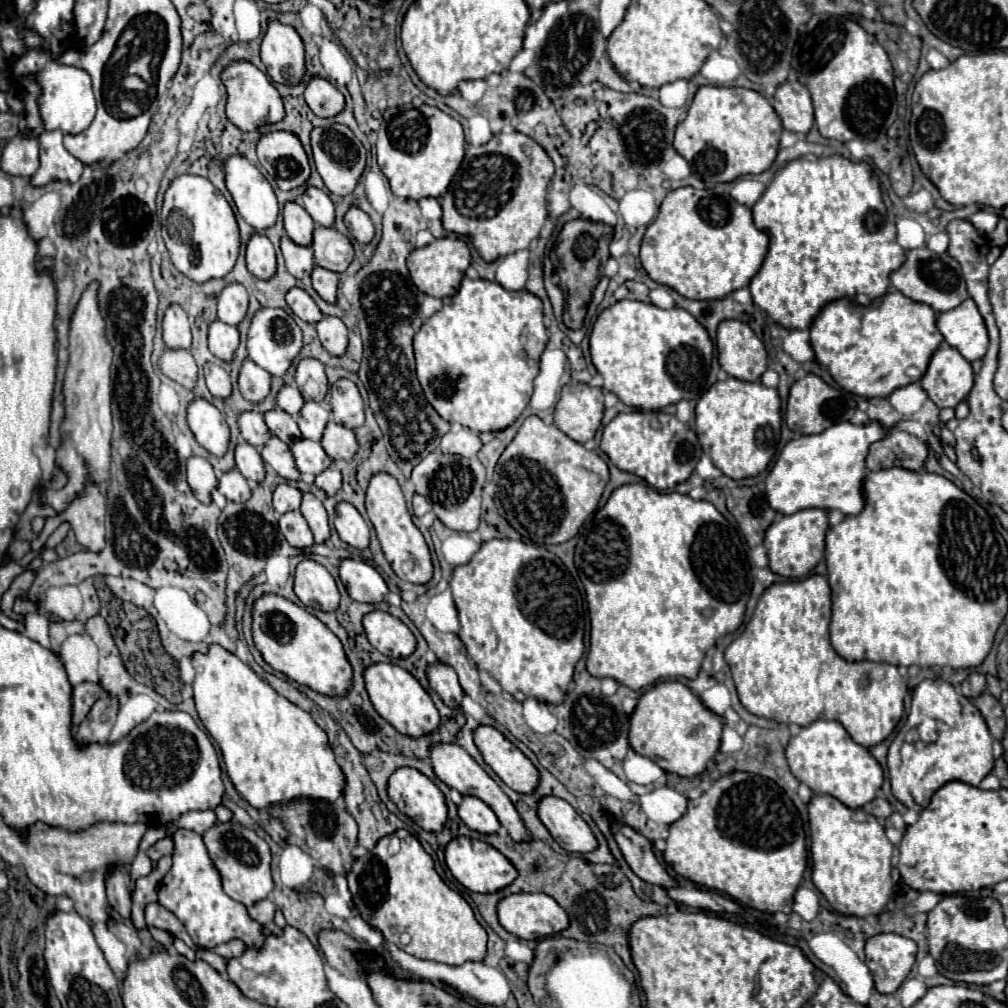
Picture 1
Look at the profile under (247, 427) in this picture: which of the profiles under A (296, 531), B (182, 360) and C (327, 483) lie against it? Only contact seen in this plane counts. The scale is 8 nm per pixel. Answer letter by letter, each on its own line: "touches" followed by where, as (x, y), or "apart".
A: apart
B: apart
C: apart

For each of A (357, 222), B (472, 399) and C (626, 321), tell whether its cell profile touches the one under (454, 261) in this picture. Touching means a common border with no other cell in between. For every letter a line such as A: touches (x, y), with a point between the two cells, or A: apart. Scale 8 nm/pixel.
A: apart
B: touches (457, 289)
C: apart

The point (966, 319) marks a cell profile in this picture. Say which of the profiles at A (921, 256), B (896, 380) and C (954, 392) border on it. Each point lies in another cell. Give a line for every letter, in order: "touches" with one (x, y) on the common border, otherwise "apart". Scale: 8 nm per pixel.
A: touches (953, 308)
B: touches (938, 329)
C: touches (957, 351)

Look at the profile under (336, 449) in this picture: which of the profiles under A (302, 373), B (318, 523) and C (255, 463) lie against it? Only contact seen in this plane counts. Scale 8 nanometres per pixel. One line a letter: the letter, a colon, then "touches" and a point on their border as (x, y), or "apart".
A: apart
B: apart
C: apart

